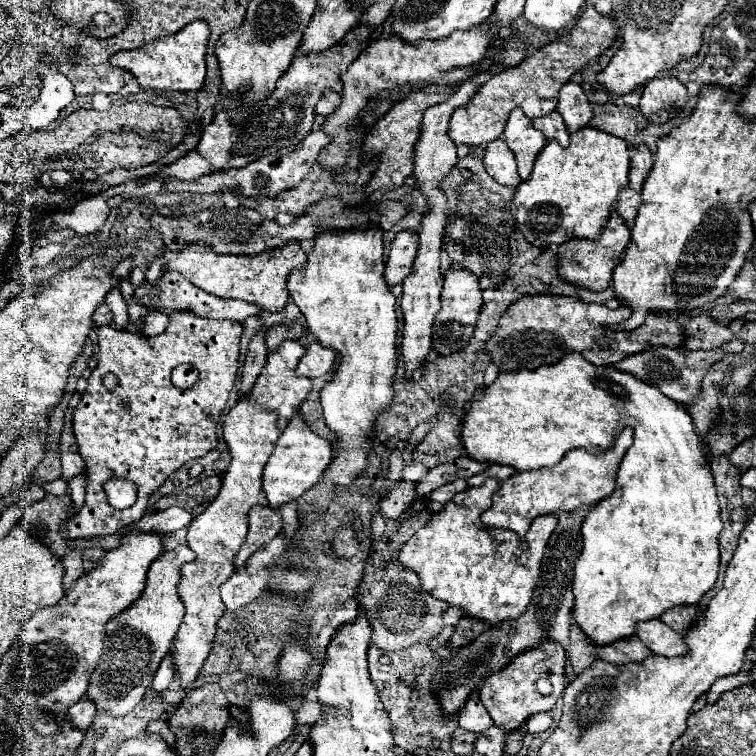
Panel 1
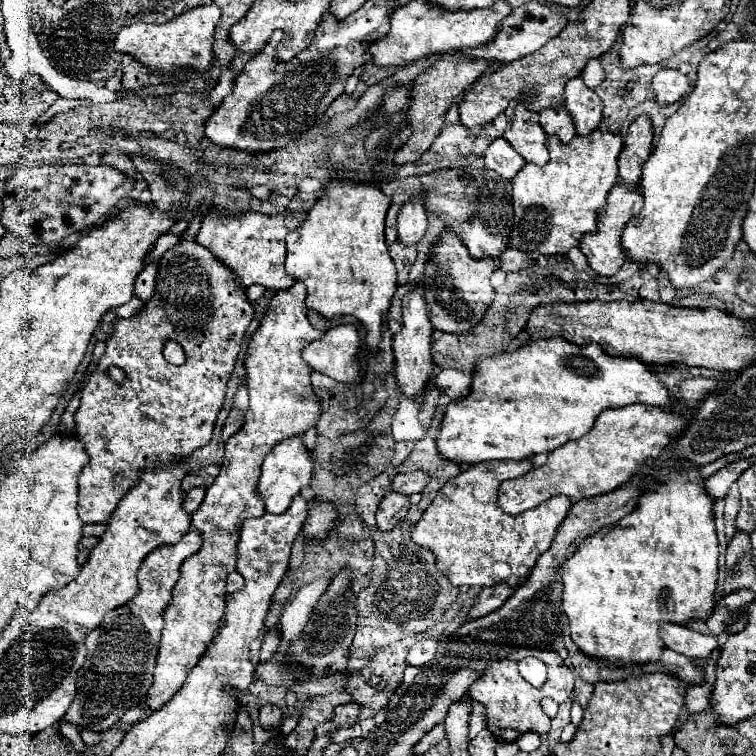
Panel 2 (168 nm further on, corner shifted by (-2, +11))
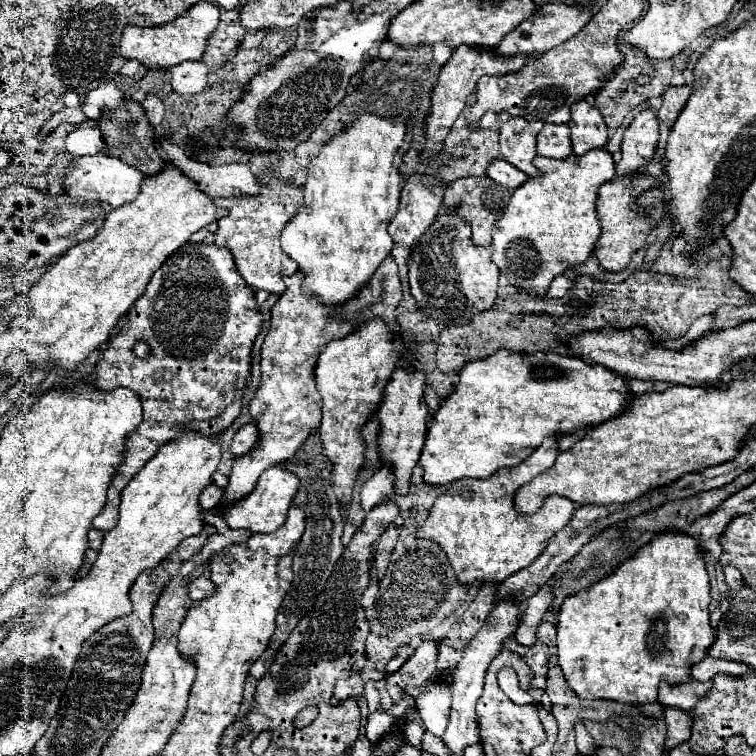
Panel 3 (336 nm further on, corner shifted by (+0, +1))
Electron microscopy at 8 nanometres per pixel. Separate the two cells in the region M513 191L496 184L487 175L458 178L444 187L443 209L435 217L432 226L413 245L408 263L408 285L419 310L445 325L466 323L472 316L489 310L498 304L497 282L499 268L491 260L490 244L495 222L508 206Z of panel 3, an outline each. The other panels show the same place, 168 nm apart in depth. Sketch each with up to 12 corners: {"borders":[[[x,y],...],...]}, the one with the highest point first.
{"borders":[[[487,175],[444,187],[443,210],[469,222],[476,246],[490,247],[513,191]],[[443,209],[413,245],[408,285],[445,325],[498,304],[499,268]]]}

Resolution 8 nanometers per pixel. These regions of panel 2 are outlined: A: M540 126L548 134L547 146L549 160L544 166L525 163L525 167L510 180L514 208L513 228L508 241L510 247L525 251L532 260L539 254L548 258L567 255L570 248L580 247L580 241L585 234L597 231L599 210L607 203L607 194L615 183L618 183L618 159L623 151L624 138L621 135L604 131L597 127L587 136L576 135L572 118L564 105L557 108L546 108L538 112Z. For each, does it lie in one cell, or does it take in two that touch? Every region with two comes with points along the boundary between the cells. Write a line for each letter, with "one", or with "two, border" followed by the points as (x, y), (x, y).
A: two, border (575, 134), (567, 142), (564, 142), (556, 135), (548, 135)

